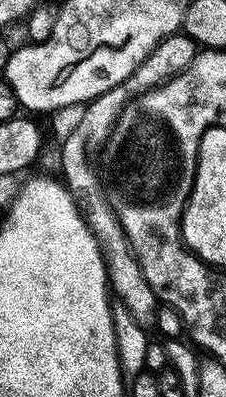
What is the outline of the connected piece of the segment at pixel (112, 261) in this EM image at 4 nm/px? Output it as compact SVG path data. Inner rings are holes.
M178 31L172 37L162 39L155 51L151 51L151 55L147 55L143 63L139 63L139 67L135 67L135 71L131 71L131 75L123 79L123 83L111 87L111 91L99 95L80 110L81 118L74 123L73 130L66 135L65 142L61 145L60 176L69 186L73 197L81 206L81 212L85 214L85 222L89 224L89 229L101 244L101 250L105 254L105 265L109 268L112 296L127 309L131 319L146 331L152 330L157 324L159 302L155 291L151 291L151 283L147 283L147 275L143 275L143 267L139 267L137 257L121 226L121 220L113 210L110 194L105 194L105 189L101 186L101 177L97 174L97 165L93 162L93 157L99 156L101 148L108 143L121 112L129 104L130 108L142 95L147 95L157 86L164 85L170 77L182 73L196 59L198 52L197 42L185 36L184 32Z

